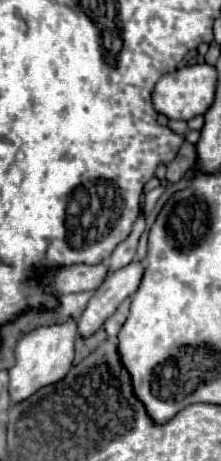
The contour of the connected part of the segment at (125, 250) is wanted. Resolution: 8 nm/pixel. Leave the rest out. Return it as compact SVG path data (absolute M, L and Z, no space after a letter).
M139 216L134 223L134 228L130 232L130 236L120 242L120 246L116 246L116 250L112 252L112 256L108 258L108 268L110 272L116 272L118 268L124 268L126 264L130 264L136 258L136 246L138 246L138 238L142 236L142 232L146 230L146 222L143 216Z

